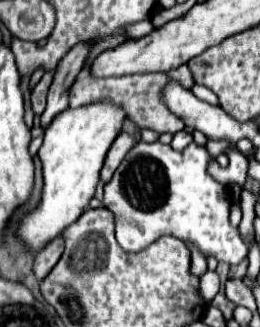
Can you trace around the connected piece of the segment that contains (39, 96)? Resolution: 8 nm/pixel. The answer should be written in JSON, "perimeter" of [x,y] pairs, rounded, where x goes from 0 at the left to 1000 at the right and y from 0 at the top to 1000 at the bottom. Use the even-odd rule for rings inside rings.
{"perimeter":[[[188,214],[181,226],[165,226],[165,239],[150,245],[150,257],[127,269],[119,281],[119,312],[127,312],[127,343],[135,355],[150,355],[173,336],[173,312],[181,312],[181,275],[196,263],[204,245],[204,220]]]}

